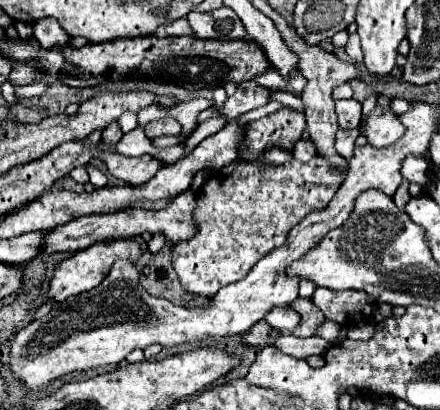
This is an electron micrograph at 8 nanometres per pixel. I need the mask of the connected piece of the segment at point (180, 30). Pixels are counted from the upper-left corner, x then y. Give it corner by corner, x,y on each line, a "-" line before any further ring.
180,18
180,20
174,20
174,22
166,22
164,28
166,28
168,36
194,36
194,32
186,18

